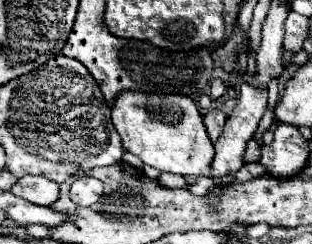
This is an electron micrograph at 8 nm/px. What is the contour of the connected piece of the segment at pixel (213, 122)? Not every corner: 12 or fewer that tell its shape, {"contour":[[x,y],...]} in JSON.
{"contour":[[218,109],[204,115],[210,141],[222,133],[226,115]]}

